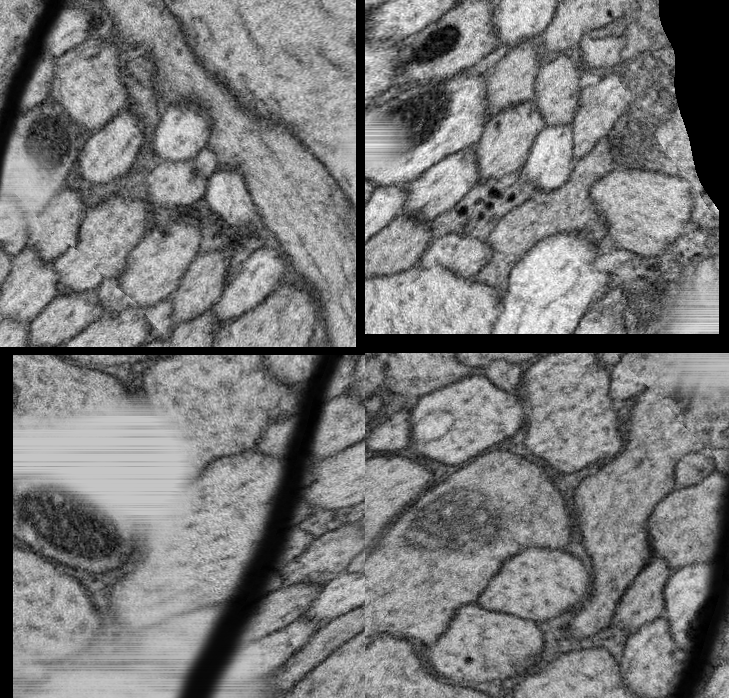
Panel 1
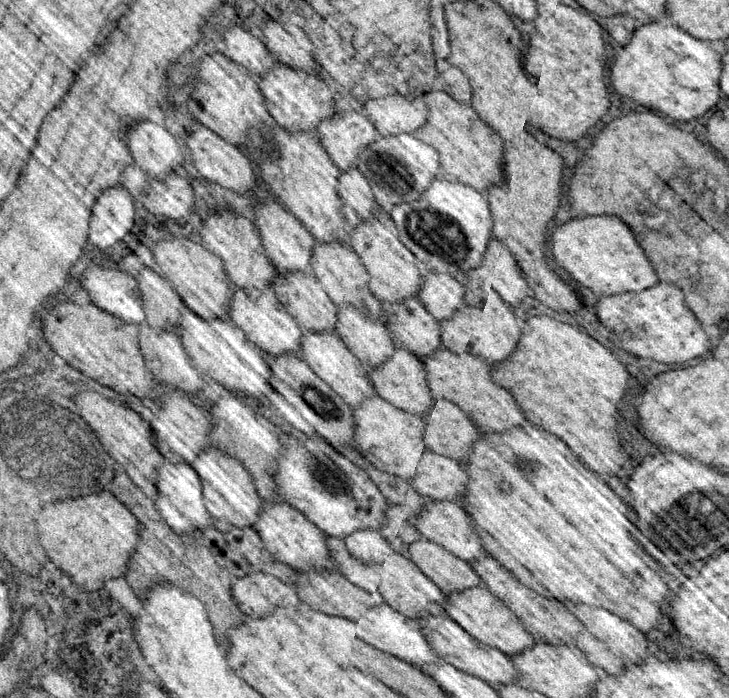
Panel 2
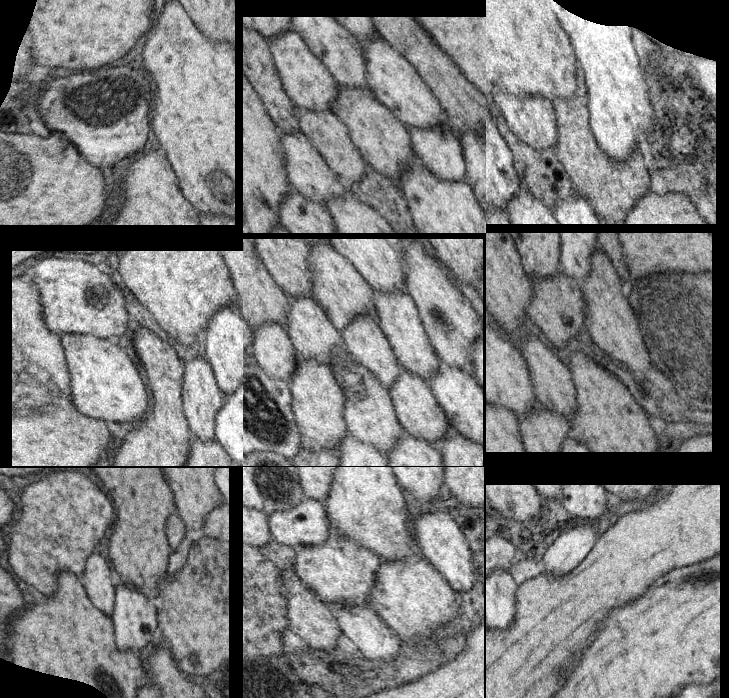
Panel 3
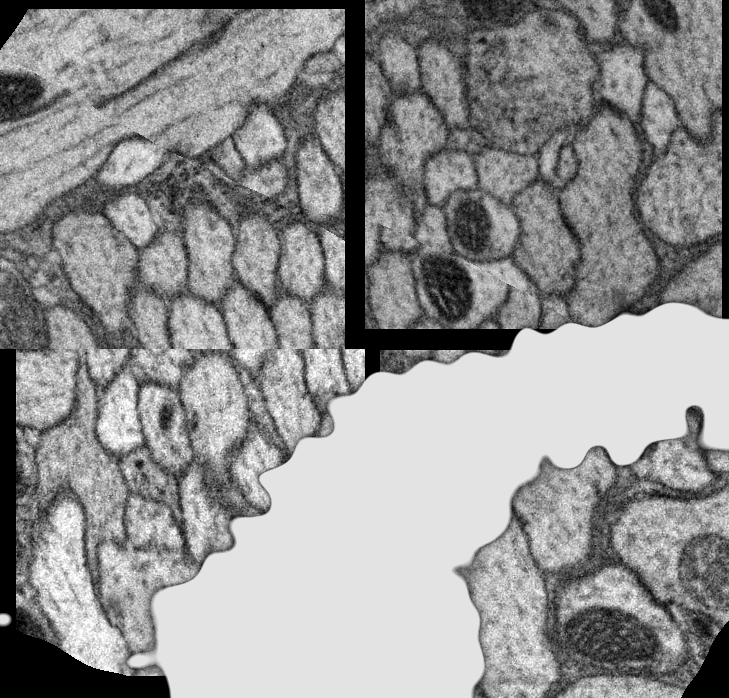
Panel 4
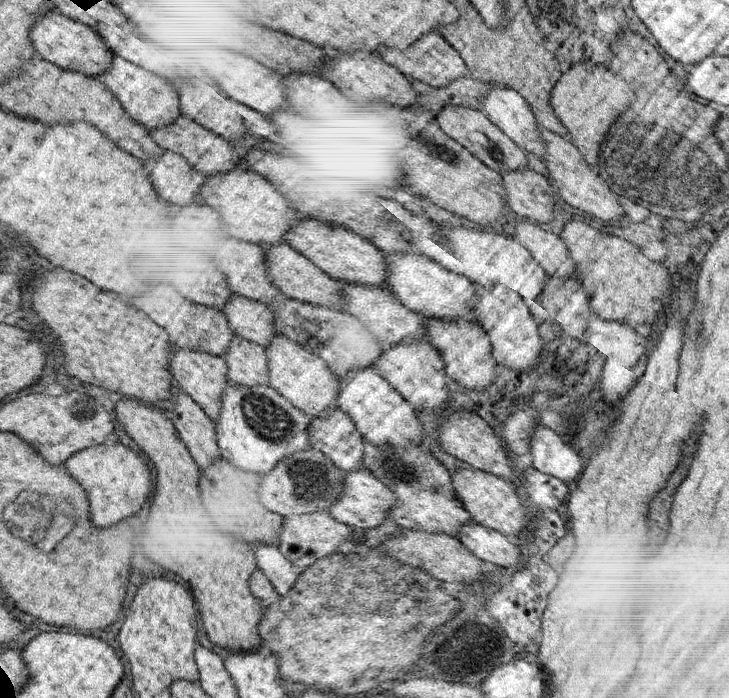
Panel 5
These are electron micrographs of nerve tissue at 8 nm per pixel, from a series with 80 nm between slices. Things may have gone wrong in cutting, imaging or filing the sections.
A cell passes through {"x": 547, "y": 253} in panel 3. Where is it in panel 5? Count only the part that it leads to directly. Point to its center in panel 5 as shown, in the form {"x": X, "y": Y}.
{"x": 474, "y": 129}

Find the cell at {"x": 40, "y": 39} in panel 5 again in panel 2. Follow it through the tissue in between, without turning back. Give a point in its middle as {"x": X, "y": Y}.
{"x": 558, "y": 673}

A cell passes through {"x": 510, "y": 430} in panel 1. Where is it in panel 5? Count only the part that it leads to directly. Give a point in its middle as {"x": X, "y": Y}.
{"x": 73, "y": 680}

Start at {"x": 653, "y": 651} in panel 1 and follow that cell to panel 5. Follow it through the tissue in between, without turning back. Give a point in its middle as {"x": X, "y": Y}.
{"x": 201, "y": 375}

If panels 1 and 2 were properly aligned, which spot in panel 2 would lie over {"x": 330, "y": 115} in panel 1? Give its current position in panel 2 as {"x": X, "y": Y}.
{"x": 8, "y": 123}

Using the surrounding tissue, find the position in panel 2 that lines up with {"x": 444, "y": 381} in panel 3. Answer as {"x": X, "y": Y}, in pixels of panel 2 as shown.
{"x": 302, "y": 349}

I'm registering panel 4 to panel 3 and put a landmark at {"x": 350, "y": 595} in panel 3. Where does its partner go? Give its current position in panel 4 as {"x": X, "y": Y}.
{"x": 403, "y": 86}

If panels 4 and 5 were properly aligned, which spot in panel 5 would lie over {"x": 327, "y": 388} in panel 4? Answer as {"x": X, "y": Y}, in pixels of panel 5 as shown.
{"x": 329, "y": 247}

